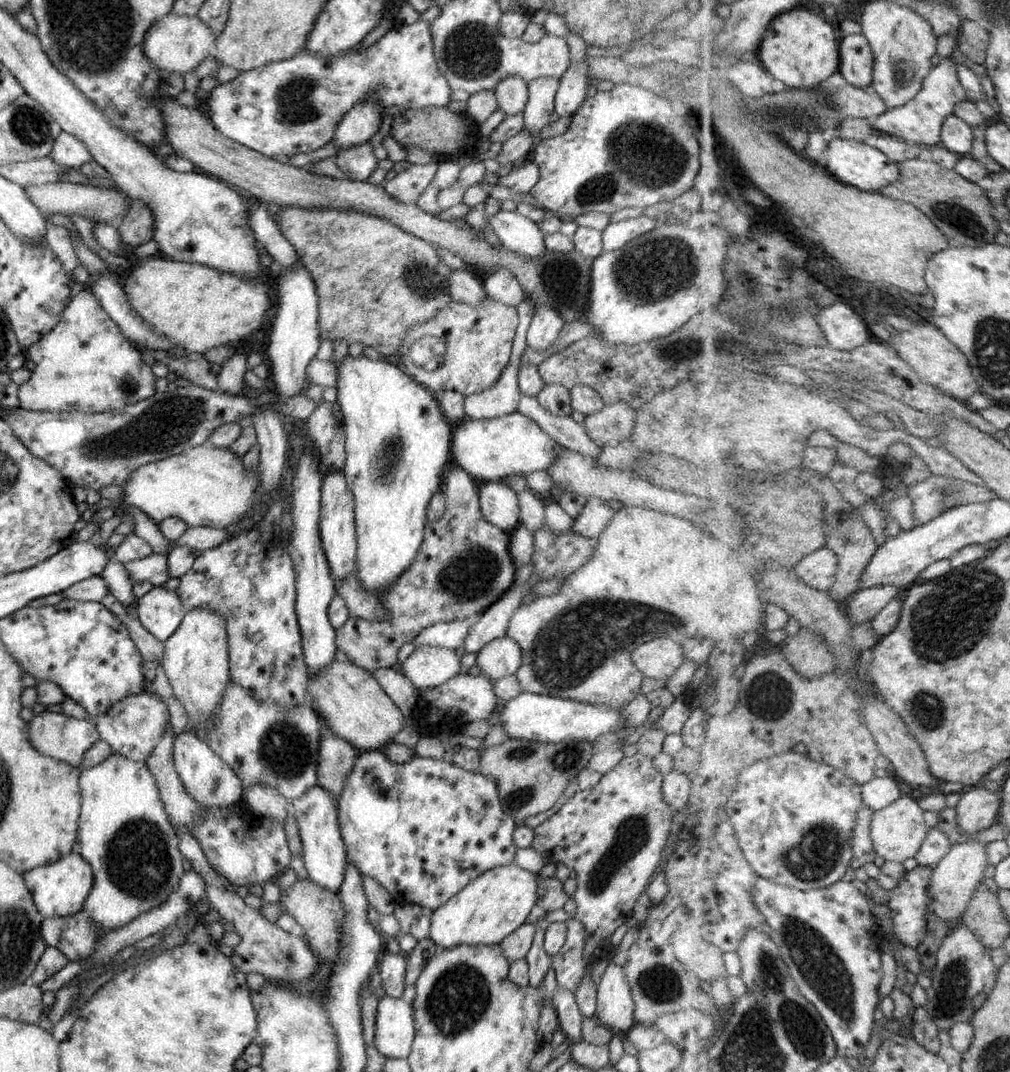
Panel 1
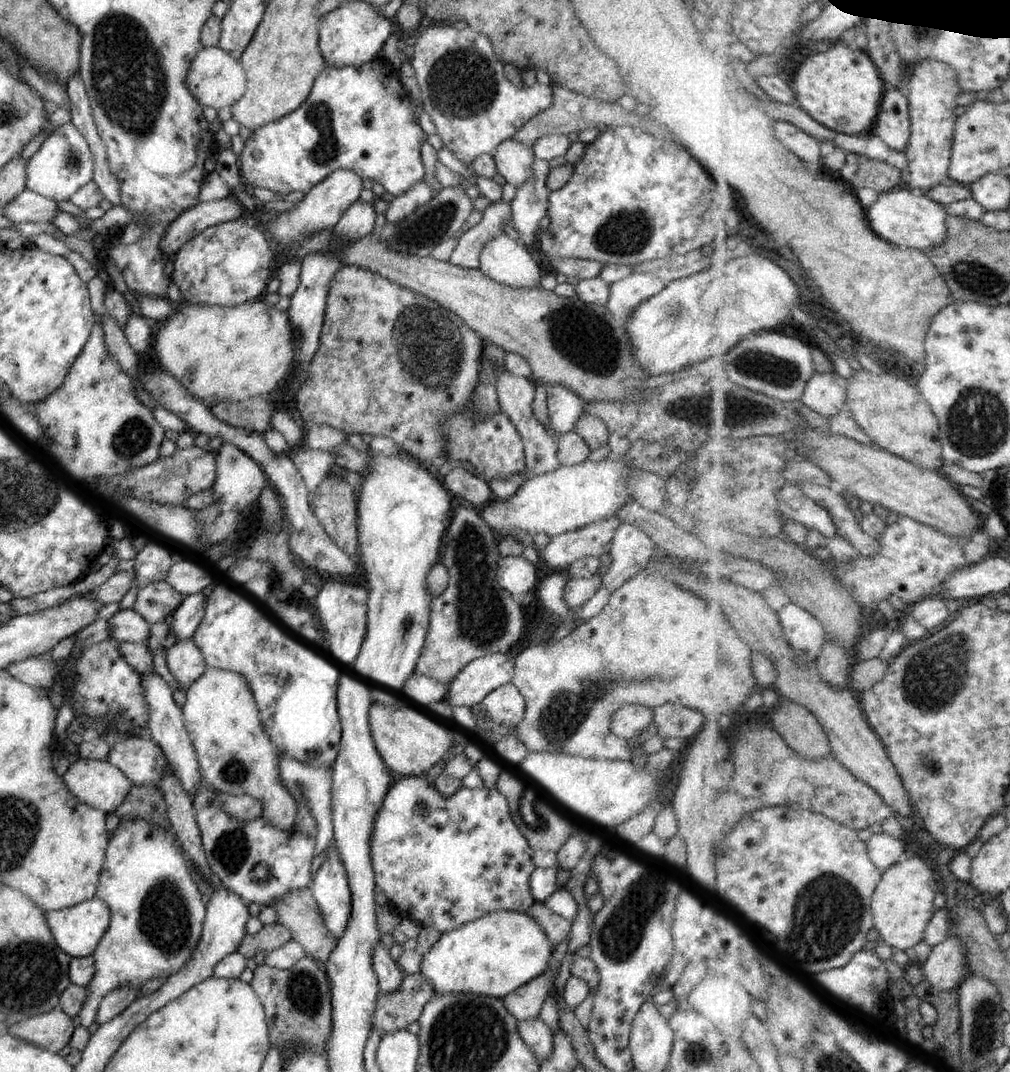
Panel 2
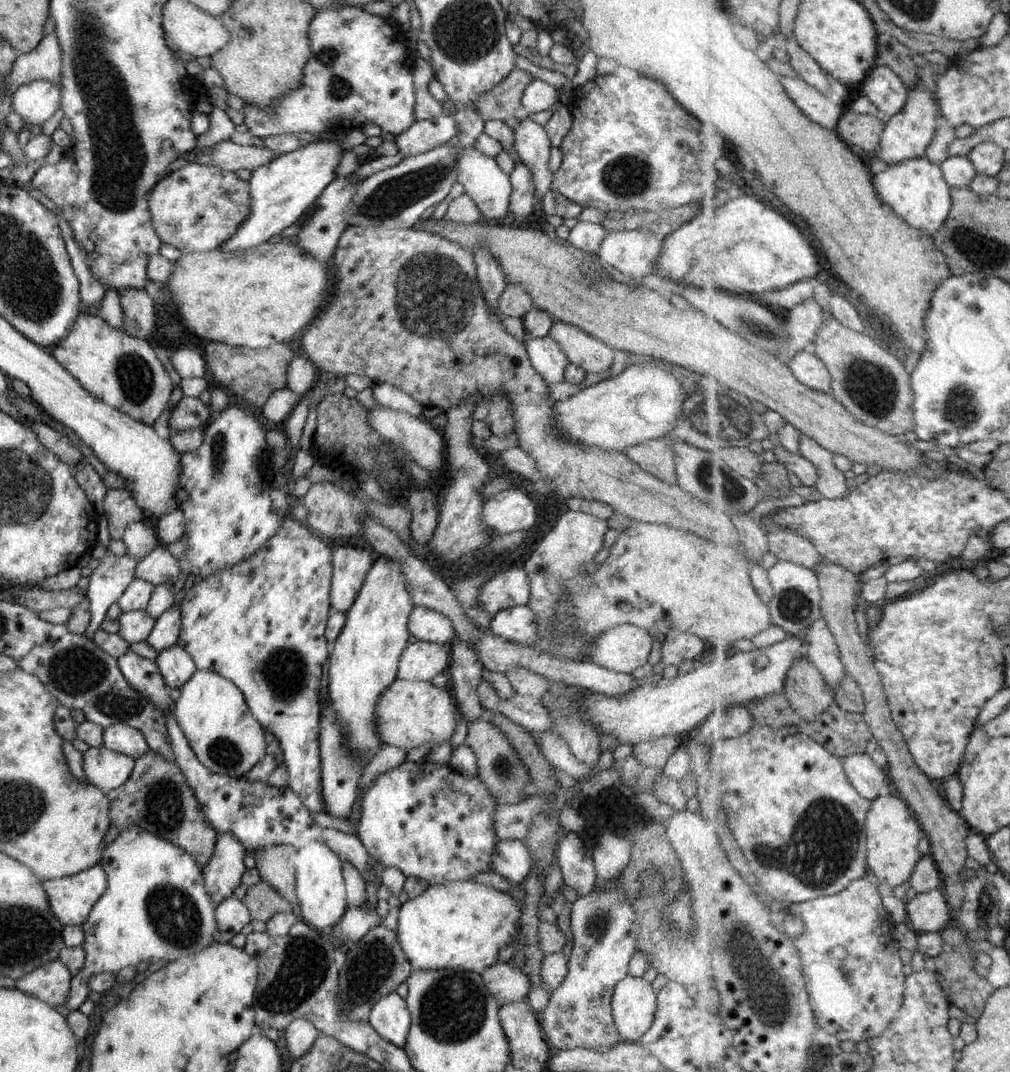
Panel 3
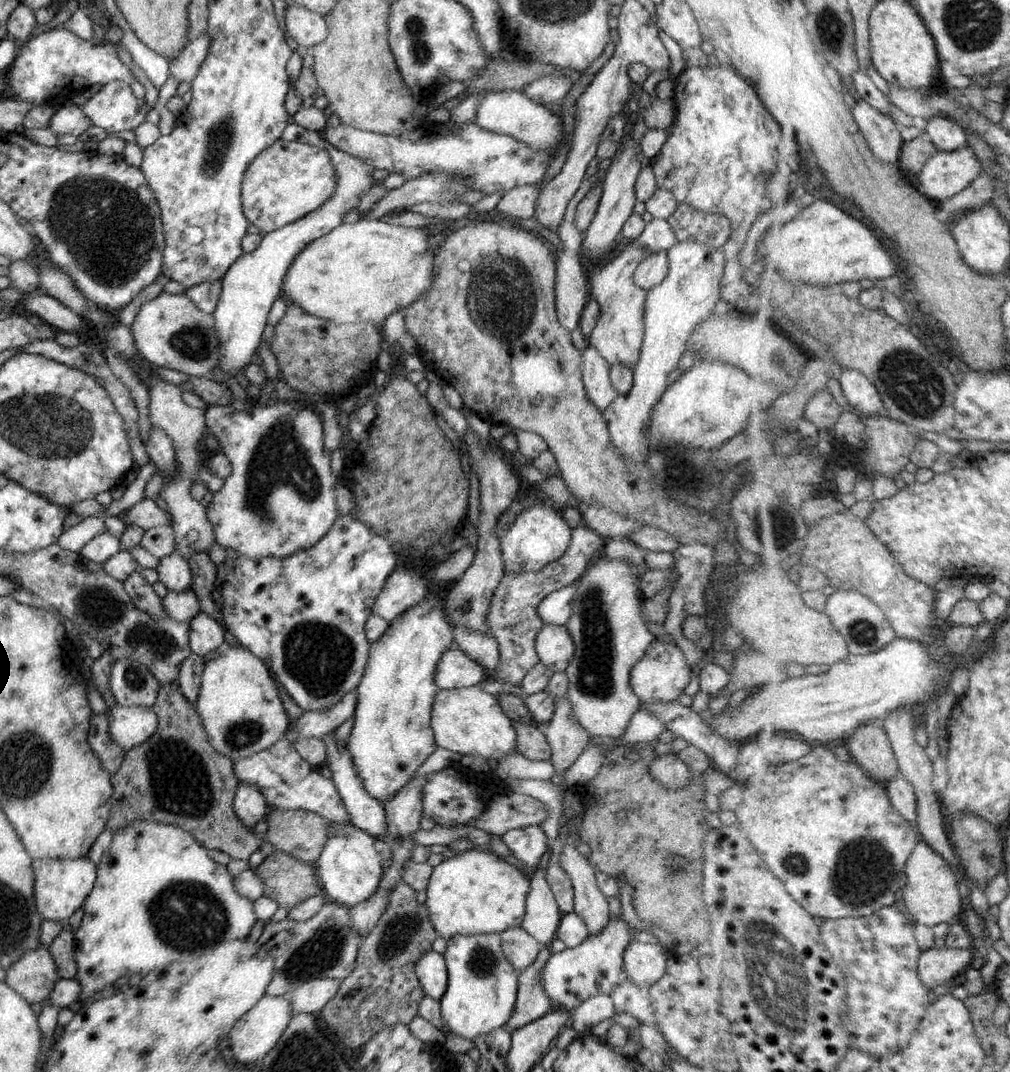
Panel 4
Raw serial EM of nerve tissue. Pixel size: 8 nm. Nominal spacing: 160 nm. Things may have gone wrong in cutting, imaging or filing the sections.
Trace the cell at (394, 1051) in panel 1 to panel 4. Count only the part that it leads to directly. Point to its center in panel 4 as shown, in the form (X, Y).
(431, 969)

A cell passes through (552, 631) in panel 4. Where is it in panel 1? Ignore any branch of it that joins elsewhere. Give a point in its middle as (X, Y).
(500, 659)

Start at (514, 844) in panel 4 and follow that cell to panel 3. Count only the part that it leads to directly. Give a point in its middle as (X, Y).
(511, 860)

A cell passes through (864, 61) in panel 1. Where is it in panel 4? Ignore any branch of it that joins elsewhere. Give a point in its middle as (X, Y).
(947, 136)

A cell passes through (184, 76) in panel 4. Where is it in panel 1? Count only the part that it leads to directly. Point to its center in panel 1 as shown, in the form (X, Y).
(25, 130)

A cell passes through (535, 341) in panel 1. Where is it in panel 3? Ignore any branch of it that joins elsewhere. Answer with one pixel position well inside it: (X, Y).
(545, 355)

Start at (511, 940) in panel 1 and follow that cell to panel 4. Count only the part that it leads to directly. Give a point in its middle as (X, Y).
(517, 945)

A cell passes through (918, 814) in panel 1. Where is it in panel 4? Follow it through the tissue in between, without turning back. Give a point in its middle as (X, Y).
(931, 889)

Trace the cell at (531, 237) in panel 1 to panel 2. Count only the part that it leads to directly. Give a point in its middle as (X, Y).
(502, 260)

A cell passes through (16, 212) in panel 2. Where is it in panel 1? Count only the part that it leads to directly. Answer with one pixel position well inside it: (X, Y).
(44, 170)

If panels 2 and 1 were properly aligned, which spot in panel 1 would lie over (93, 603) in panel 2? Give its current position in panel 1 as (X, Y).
(70, 570)

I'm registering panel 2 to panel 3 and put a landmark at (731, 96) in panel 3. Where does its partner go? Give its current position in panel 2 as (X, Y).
(744, 146)

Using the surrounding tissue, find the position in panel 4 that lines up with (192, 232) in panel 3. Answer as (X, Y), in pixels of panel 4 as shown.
(278, 209)

